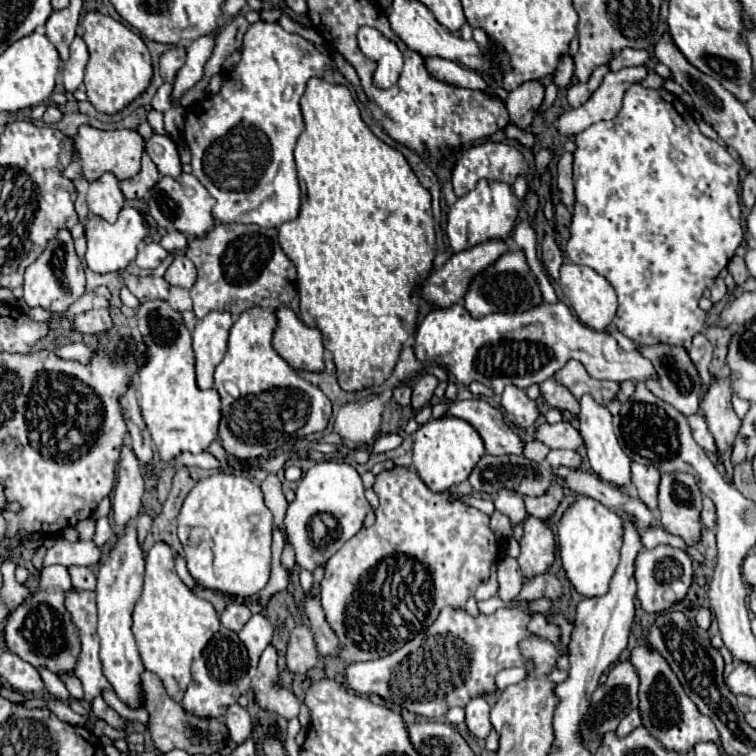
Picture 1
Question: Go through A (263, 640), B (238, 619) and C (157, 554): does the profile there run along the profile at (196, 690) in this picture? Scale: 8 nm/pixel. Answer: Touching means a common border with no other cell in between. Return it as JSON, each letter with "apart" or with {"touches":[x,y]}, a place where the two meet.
{"A":{"touches":[246,650]},"B":{"touches":[228,628]},"C":{"touches":[196,659]}}

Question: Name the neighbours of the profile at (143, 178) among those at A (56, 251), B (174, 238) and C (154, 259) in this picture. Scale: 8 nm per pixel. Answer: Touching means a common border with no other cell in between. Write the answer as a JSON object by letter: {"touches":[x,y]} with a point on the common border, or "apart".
{"A":"apart","B":"apart","C":"apart"}

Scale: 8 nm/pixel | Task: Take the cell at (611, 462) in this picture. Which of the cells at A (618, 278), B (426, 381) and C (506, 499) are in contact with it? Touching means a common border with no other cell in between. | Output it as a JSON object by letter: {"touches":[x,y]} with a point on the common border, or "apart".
{"A":"apart","B":"apart","C":"apart"}

